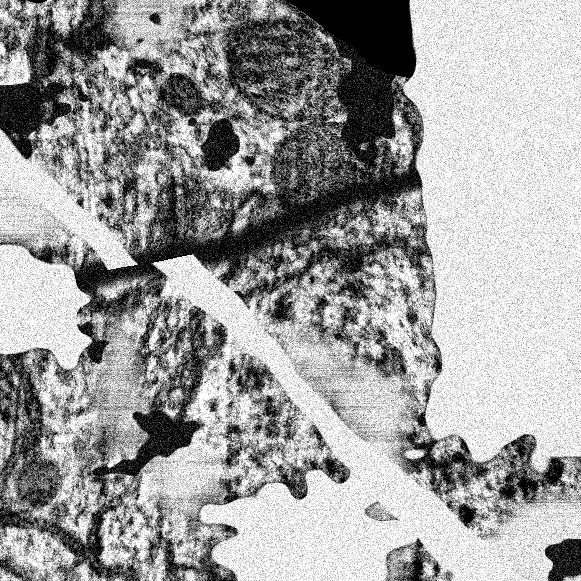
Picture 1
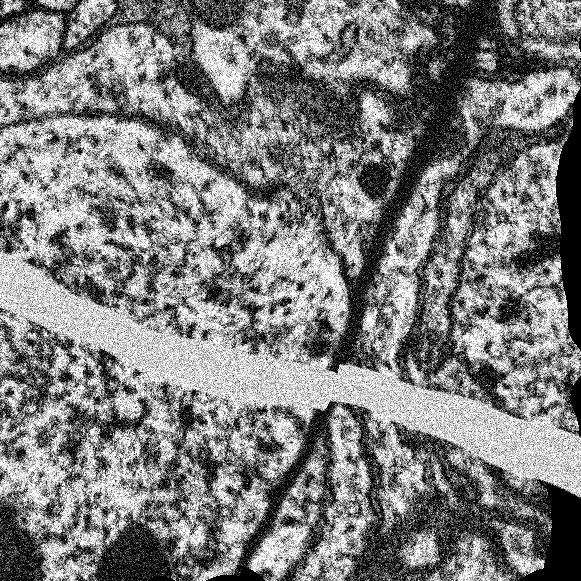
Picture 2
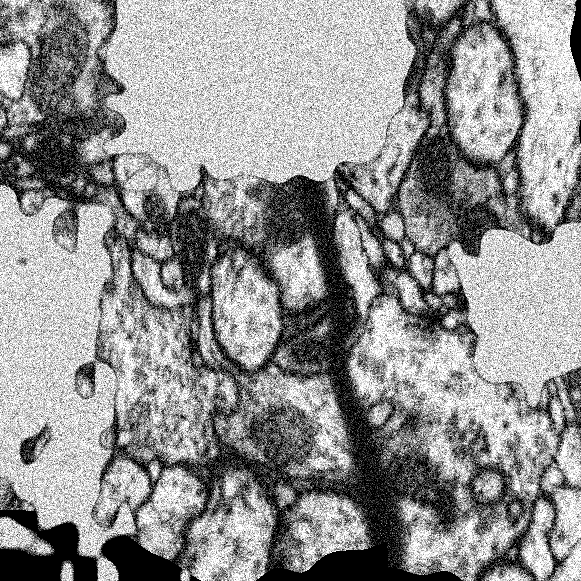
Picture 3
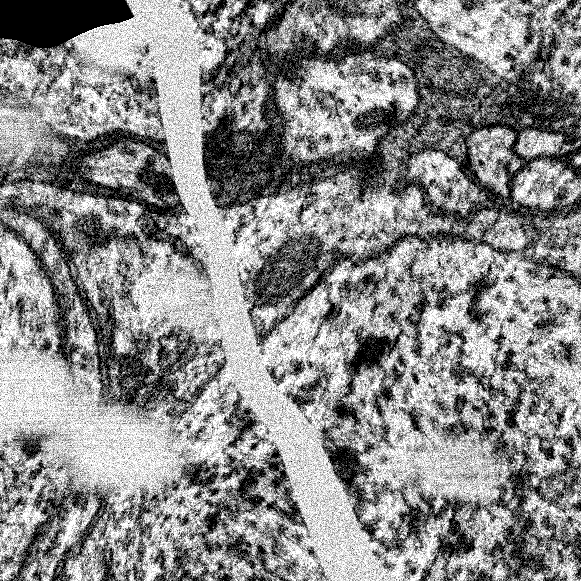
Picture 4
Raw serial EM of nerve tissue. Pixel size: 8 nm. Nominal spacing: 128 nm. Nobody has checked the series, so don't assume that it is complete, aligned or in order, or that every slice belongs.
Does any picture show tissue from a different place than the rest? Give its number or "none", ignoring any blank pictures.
3

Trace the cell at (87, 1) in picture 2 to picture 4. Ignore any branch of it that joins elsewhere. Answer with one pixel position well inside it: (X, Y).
(490, 156)

